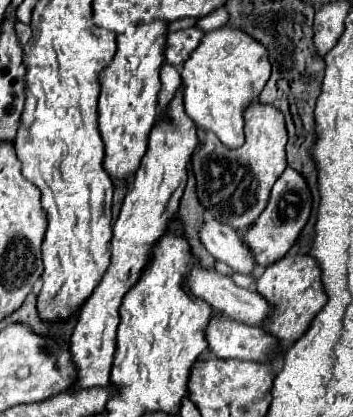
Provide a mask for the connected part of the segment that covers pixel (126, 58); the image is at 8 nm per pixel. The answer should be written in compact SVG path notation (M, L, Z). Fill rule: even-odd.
M146 22L136 26L132 32L120 34L116 38L118 52L110 62L110 68L102 72L102 92L98 102L98 122L100 136L106 146L104 170L110 178L128 182L136 174L140 158L148 146L148 134L158 116L158 92L160 76L158 68L164 62L166 46L166 24L164 22Z

